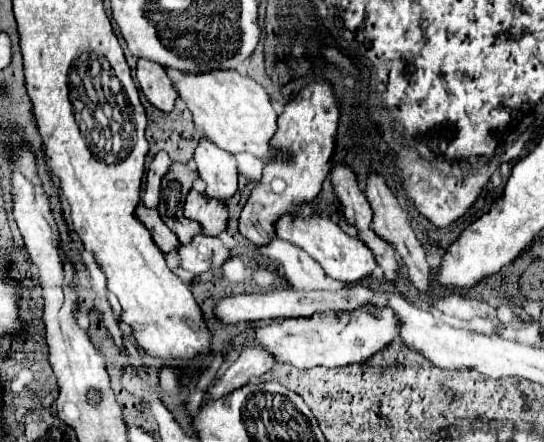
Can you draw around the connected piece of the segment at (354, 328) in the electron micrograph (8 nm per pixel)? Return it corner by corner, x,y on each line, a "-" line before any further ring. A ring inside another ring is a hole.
357,308
355,312
339,312
339,316
309,316
289,318
281,324
265,324
261,328
245,330
237,336
237,346
257,342
265,346
279,362
293,364
295,368
327,366
337,368
345,364
365,362
375,352
387,348
399,336
399,320
391,308

